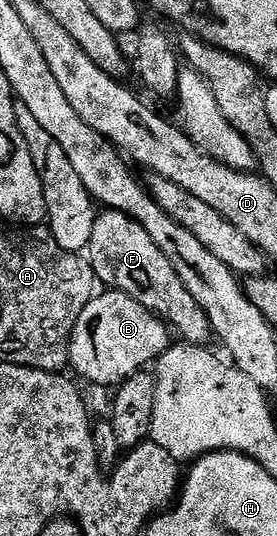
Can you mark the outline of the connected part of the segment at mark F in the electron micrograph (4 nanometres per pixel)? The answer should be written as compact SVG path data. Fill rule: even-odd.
M102 210L95 215L88 259L97 283L107 289L128 294L153 316L158 317L179 341L209 345L212 340L210 323L204 310L192 298L188 286L180 282L180 274L172 270L172 262L164 258L160 246L138 222L122 212Z

